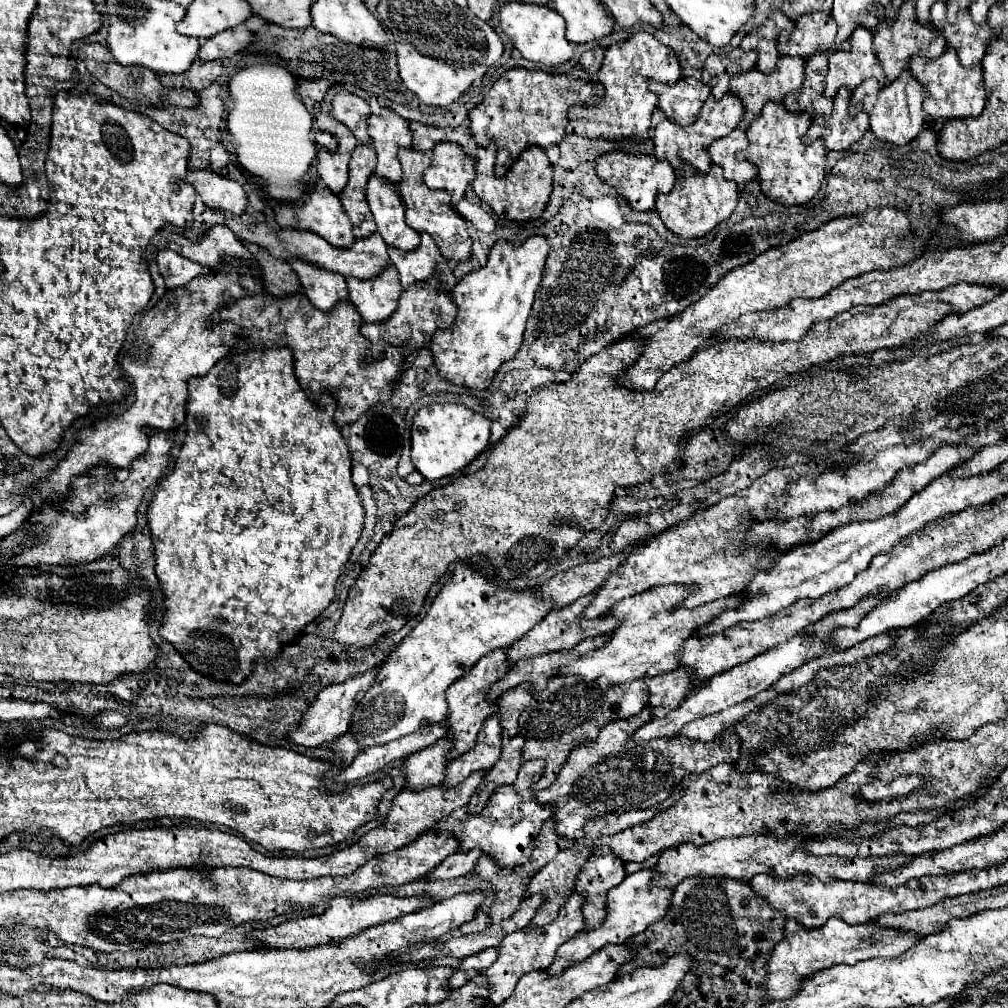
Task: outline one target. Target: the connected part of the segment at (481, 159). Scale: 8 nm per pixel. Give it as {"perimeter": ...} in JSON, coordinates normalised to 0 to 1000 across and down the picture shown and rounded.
{"perimeter":[[[490,144],[482,148],[472,146],[466,150],[466,154],[472,154],[472,178],[468,182],[470,191],[476,195],[476,199],[484,201],[494,215],[500,215],[506,219],[530,219],[538,215],[548,191],[548,164],[540,148],[526,146],[524,150],[520,150],[514,156],[514,160],[508,164],[504,174],[496,178],[490,176],[490,156],[492,156]]]}

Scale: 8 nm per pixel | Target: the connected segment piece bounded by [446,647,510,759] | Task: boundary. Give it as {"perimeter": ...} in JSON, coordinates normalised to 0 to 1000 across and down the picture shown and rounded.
{"perimeter":[[[496,642],[496,644],[490,644],[486,646],[484,650],[480,650],[464,668],[462,672],[454,674],[450,680],[444,682],[442,686],[442,693],[444,693],[444,733],[450,737],[448,745],[446,745],[446,753],[452,753],[454,749],[458,749],[460,745],[464,745],[466,741],[470,741],[472,737],[472,731],[474,731],[474,725],[478,721],[478,717],[494,707],[494,693],[486,693],[486,682],[490,678],[494,678],[494,674],[498,670],[502,670],[502,666],[506,666],[506,660],[502,658],[502,642]]]}

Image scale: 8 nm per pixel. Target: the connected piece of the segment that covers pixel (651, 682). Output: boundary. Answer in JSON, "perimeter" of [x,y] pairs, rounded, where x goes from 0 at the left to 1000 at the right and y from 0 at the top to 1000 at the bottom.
{"perimeter":[[[665,666],[661,670],[653,672],[639,672],[639,676],[645,682],[645,701],[647,703],[659,703],[669,705],[677,693],[681,693],[681,686],[688,686],[685,682],[685,666]]]}

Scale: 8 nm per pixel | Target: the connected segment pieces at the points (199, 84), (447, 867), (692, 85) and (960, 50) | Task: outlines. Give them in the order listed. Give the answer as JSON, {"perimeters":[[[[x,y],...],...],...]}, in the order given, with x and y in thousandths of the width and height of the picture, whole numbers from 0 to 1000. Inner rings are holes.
{"perimeters":[[[[198,61],[190,63],[190,66],[181,72],[181,74],[161,74],[159,80],[163,86],[181,86],[181,88],[190,88],[190,90],[202,90],[208,86],[222,70],[220,61]]],[[[454,844],[446,850],[442,850],[433,862],[429,862],[425,866],[427,872],[450,872],[450,870],[456,870],[456,868],[464,868],[466,864],[470,864],[472,856],[474,856],[474,850],[478,846],[476,844]]],[[[677,76],[667,86],[643,80],[643,87],[653,94],[653,106],[659,114],[677,126],[687,124],[692,118],[694,106],[704,94],[704,86],[687,76]]],[[[927,3],[923,11],[923,25],[931,31],[935,31],[938,39],[938,47],[946,49],[950,53],[950,61],[956,66],[966,66],[974,63],[974,57],[978,55],[980,45],[984,43],[986,31],[980,25],[966,27],[960,9],[950,11],[950,21],[942,25],[938,21],[938,5]]]]}

